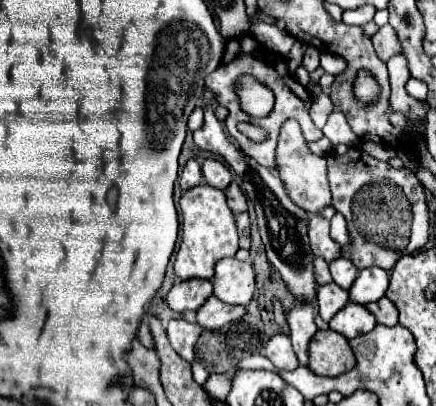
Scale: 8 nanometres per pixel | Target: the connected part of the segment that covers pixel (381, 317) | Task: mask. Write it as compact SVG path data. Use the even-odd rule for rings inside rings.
M381 297L379 301L369 303L369 305L365 305L365 307L375 315L377 323L387 325L387 327L397 325L397 309L395 309L395 305L393 305L387 297Z

